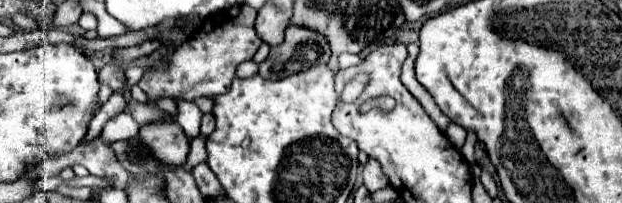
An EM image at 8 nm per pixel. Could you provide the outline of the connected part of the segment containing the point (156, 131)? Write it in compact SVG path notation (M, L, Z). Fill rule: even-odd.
M171 117L165 121L155 121L139 127L141 141L151 147L153 155L169 165L183 165L189 151L189 137L181 129L181 125Z

